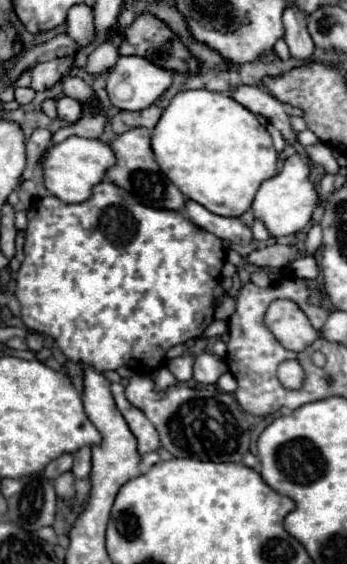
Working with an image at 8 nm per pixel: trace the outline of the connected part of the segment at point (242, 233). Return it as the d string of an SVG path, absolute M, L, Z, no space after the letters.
M187 201L185 203L185 215L201 229L225 239L225 241L231 241L231 243L249 243L253 241L253 235L251 235L251 229L245 227L237 217L221 217L221 215L215 215L211 211L207 211L203 205L195 203L195 201Z

